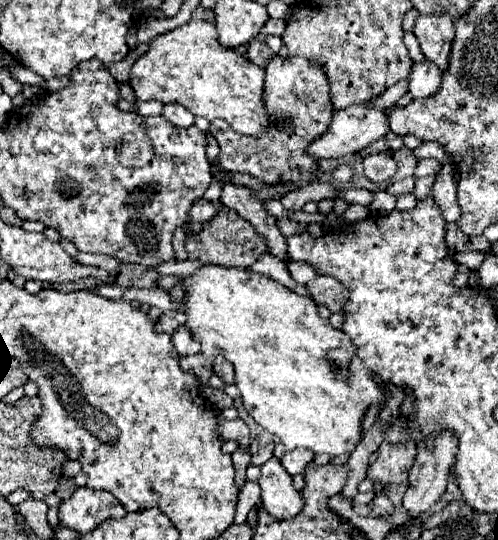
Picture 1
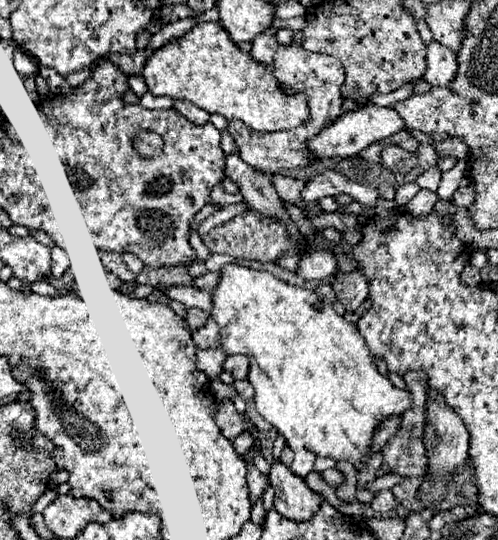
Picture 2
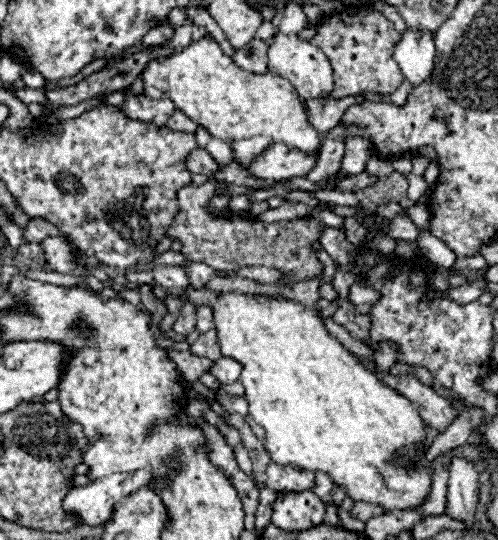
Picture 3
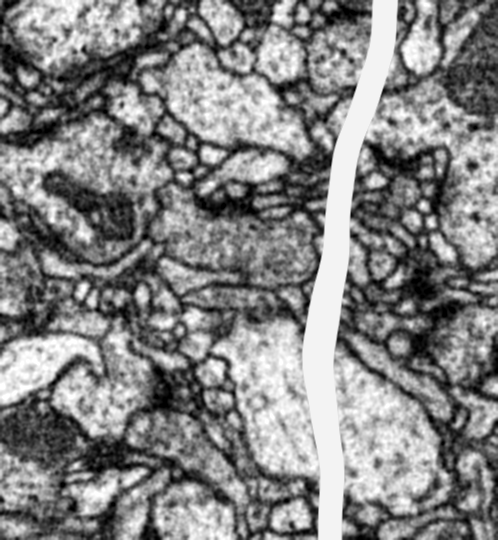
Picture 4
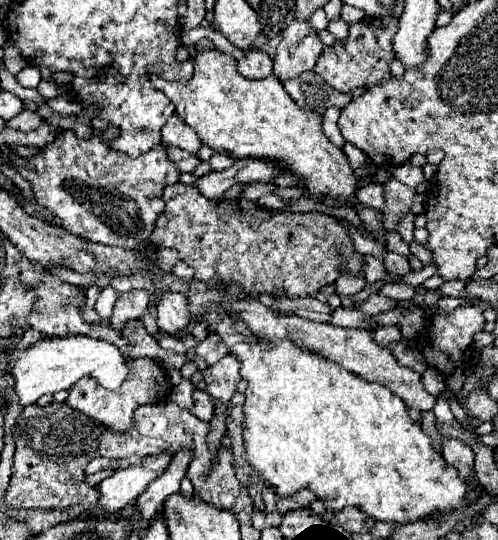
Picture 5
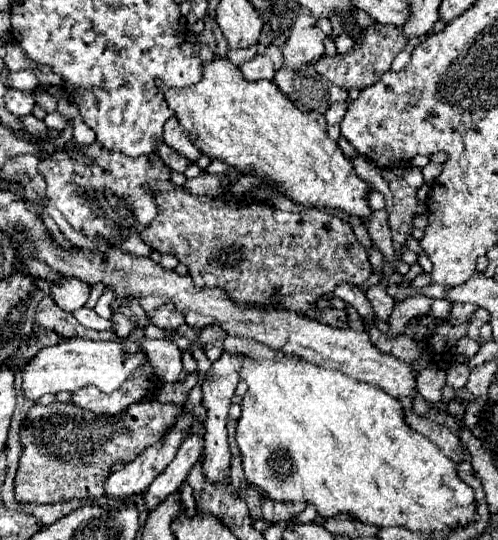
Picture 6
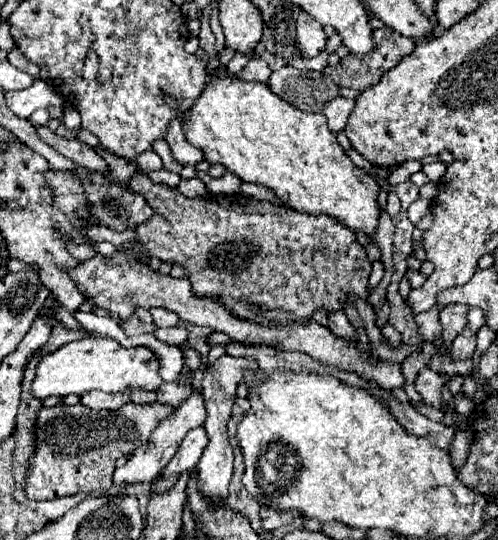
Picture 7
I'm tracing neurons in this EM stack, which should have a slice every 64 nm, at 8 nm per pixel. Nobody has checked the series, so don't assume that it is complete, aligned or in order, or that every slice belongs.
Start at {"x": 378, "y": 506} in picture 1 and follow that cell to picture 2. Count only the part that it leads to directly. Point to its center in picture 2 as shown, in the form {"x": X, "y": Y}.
{"x": 384, "y": 502}

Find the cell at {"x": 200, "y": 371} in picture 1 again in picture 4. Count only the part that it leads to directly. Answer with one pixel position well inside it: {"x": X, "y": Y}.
{"x": 166, "y": 362}

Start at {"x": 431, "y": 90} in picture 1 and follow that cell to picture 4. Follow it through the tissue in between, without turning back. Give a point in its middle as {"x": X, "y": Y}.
{"x": 421, "y": 52}

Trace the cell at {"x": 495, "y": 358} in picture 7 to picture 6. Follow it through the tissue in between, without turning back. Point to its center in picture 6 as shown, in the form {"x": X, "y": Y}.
{"x": 478, "y": 383}

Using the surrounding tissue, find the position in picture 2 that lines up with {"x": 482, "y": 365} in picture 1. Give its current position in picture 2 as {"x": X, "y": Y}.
{"x": 490, "y": 362}

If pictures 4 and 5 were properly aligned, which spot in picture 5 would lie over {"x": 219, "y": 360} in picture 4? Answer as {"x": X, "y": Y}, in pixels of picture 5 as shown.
{"x": 234, "y": 361}

